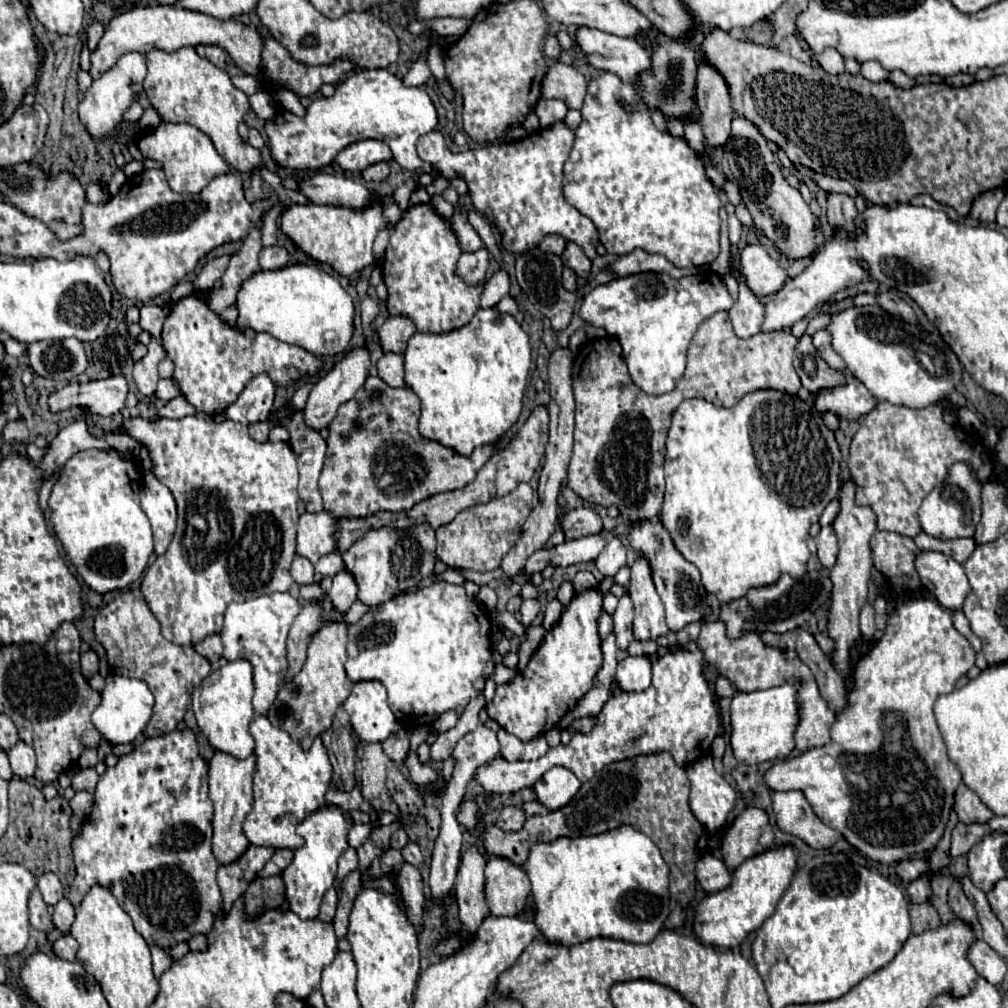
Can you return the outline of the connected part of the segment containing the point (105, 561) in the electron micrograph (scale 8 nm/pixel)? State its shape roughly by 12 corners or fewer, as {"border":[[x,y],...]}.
{"border":[[114,449],[64,465],[54,531],[96,593],[138,581],[154,551]]}

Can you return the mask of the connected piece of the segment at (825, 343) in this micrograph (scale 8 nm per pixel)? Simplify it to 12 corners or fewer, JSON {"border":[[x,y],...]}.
{"border":[[828,329],[814,333],[814,347],[832,369],[846,373],[846,363],[832,349]]}

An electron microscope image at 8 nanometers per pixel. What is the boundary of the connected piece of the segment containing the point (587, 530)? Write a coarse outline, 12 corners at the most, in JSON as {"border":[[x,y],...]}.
{"border":[[588,507],[560,519],[566,539],[602,531],[602,517]]}

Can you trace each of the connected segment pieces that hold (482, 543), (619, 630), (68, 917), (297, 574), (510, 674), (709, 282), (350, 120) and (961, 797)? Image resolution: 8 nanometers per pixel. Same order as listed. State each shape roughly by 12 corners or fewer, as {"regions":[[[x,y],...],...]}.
{"regions":[[[532,487],[474,505],[436,531],[452,569],[494,571],[532,511]],[[620,597],[614,613],[618,649],[626,649],[632,637],[634,605]],[[68,899],[54,905],[52,923],[68,933],[74,921],[74,907]],[[296,555],[290,575],[298,585],[314,581],[314,567]],[[498,665],[492,673],[496,685],[504,685],[514,679],[516,671]],[[714,271],[592,289],[582,321],[620,339],[648,395],[676,387],[704,319],[734,303]],[[386,69],[354,71],[306,117],[266,125],[282,167],[332,163],[380,139],[400,167],[438,125],[430,95]],[[964,783],[954,811],[962,823],[986,823],[994,813]]]}

